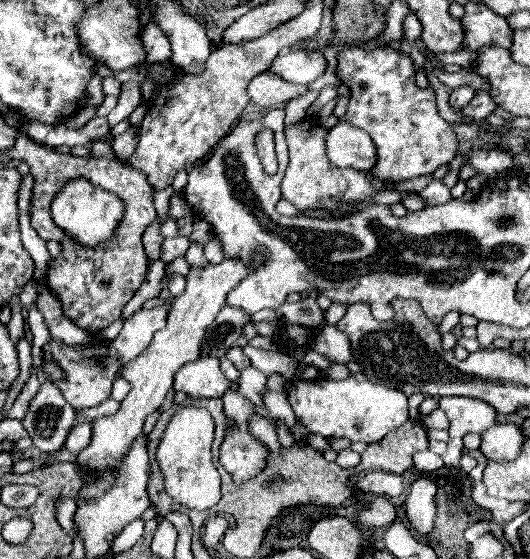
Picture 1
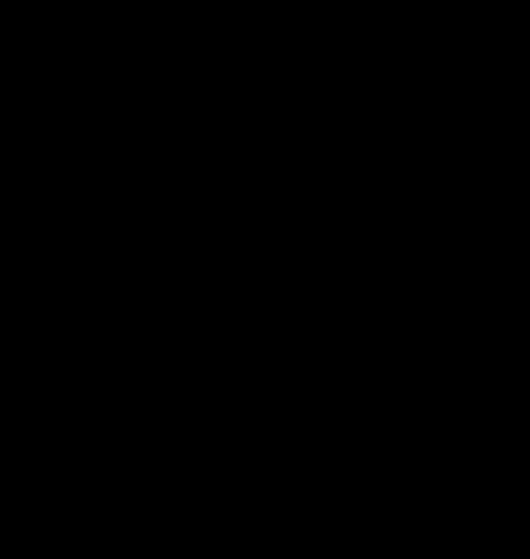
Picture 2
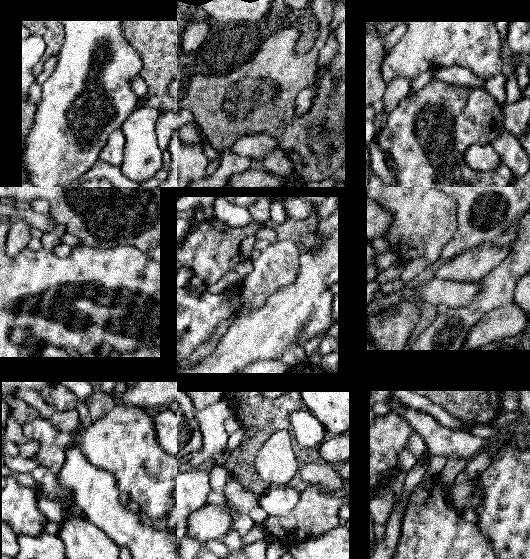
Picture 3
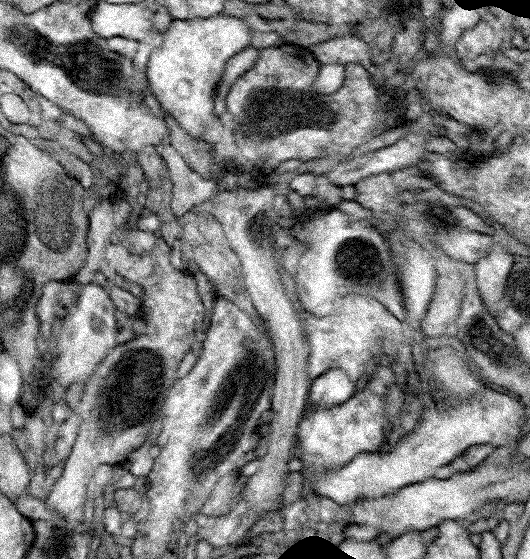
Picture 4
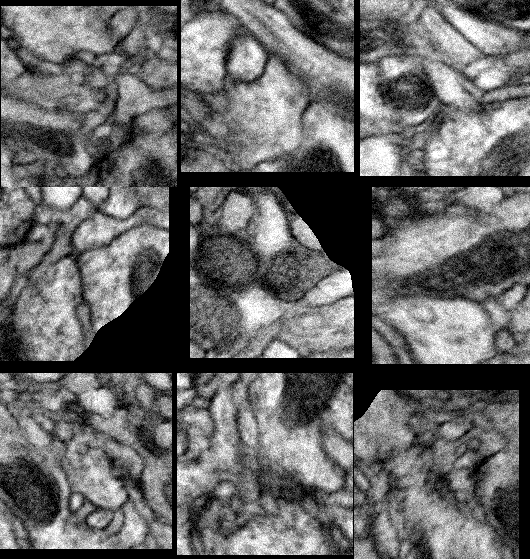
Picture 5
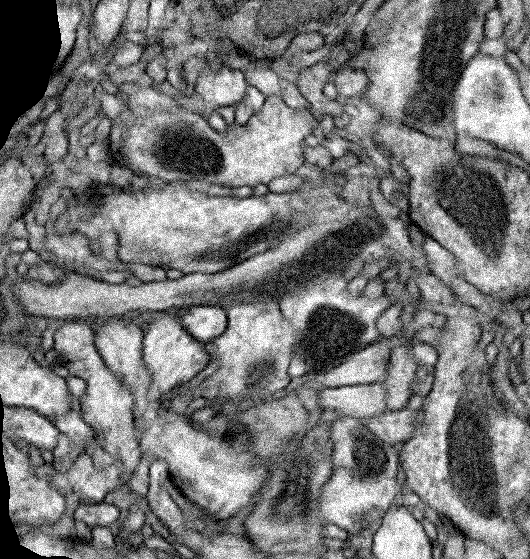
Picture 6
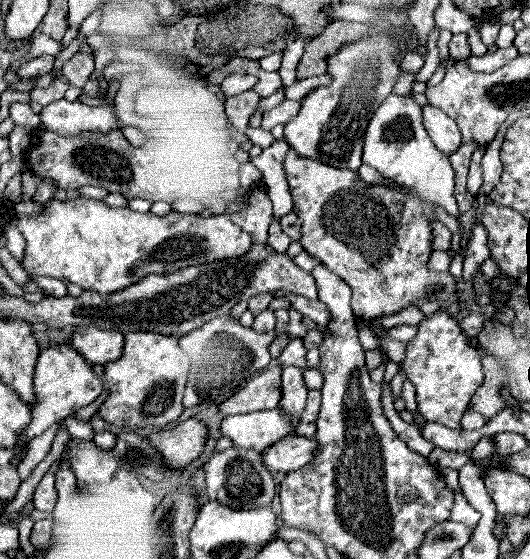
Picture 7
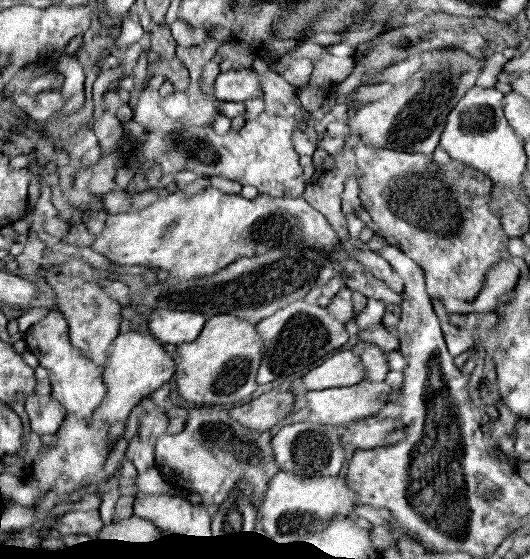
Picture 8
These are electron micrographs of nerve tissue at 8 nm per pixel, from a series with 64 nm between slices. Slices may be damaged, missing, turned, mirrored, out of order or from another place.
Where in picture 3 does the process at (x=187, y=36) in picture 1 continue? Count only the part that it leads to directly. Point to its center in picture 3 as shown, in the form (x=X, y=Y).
(x=529, y=294)

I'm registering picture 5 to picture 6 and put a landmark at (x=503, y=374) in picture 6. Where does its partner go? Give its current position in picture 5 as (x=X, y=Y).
(x=219, y=513)

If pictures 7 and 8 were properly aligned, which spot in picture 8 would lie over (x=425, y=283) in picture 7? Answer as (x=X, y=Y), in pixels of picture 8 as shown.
(x=499, y=269)

